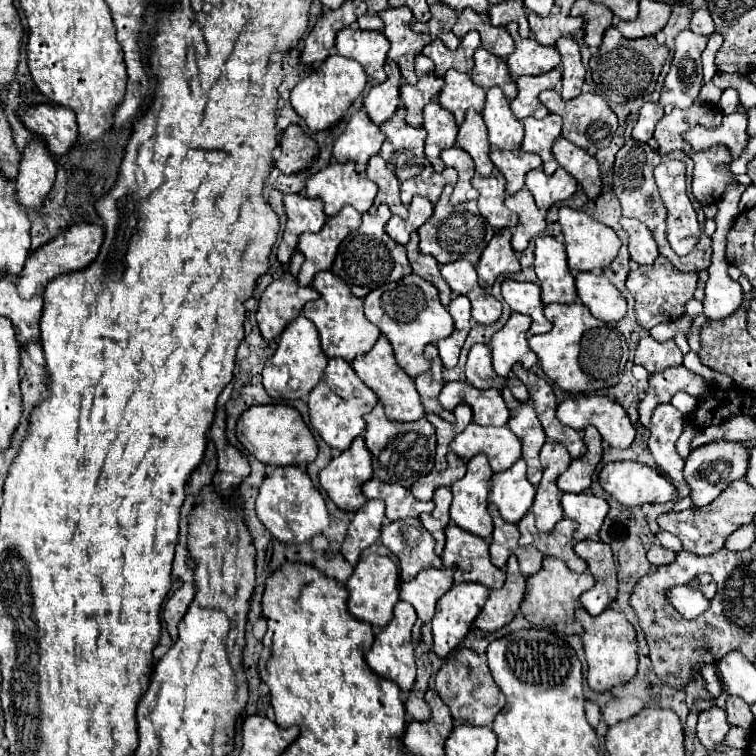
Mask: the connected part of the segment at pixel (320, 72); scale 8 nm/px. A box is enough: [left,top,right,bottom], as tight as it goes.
[291,55,367,131]

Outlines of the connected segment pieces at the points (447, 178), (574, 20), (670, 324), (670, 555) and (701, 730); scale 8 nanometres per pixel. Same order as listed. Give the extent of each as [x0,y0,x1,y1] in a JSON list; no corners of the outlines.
[[401,163,457,205],[527,13,583,47],[649,315,693,341],[647,545,675,567],[697,707,729,751]]

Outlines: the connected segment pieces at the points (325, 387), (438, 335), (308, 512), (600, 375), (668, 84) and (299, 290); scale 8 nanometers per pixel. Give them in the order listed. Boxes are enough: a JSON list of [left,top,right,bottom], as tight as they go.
[[309,359,377,449],[363,273,453,379],[257,467,329,543],[529,301,629,395],[659,29,707,109],[257,273,317,339]]

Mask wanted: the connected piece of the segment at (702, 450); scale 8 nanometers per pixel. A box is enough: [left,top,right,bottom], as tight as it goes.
[685,441,749,507]

